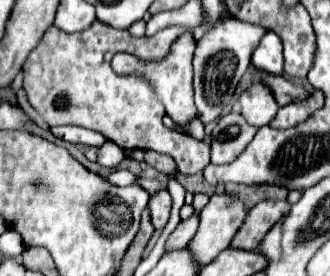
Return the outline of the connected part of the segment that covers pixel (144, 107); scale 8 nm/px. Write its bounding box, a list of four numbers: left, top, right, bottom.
[24,21,210,173]

